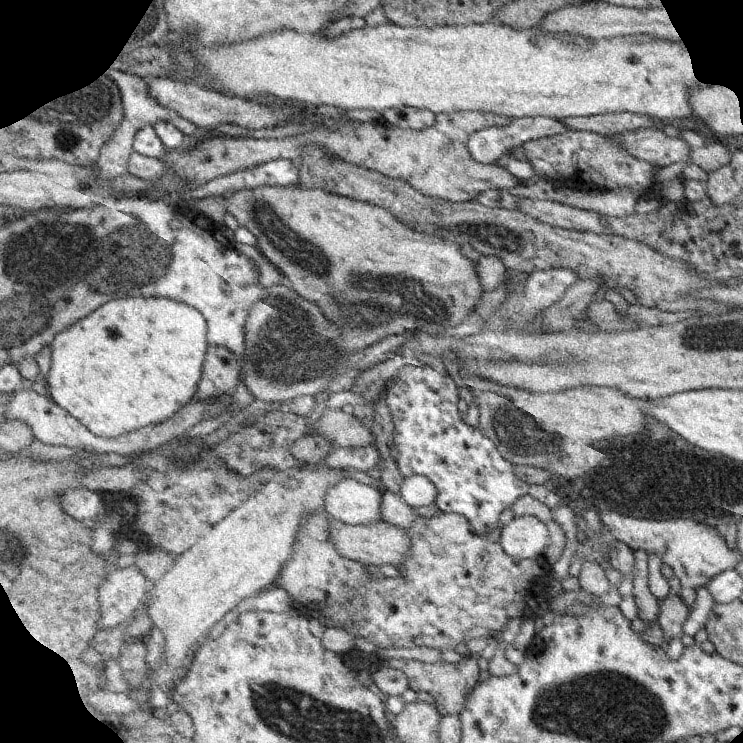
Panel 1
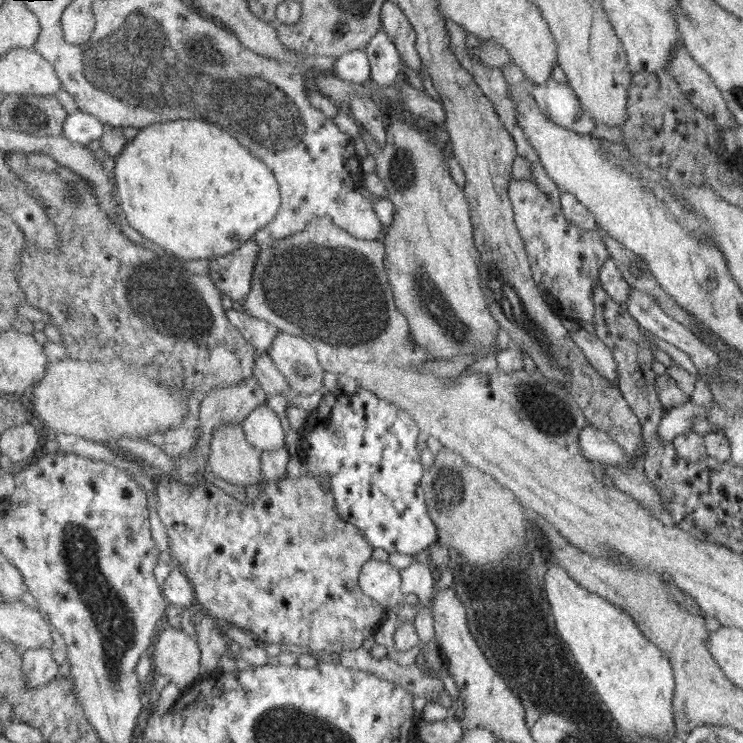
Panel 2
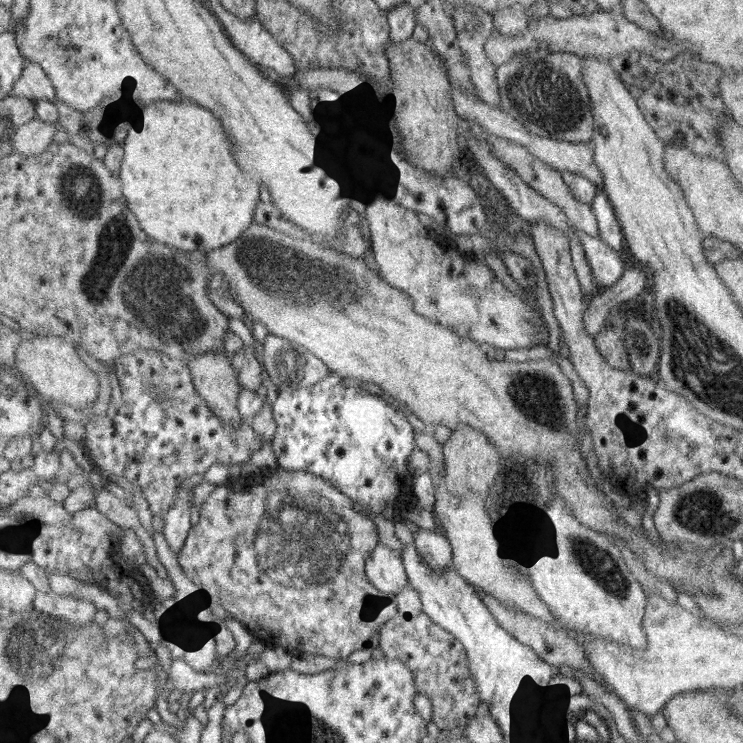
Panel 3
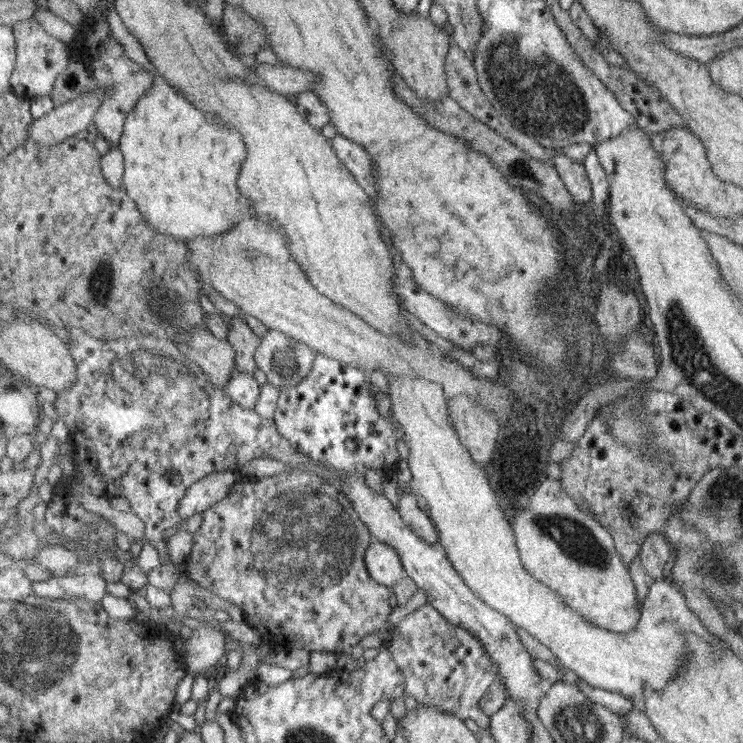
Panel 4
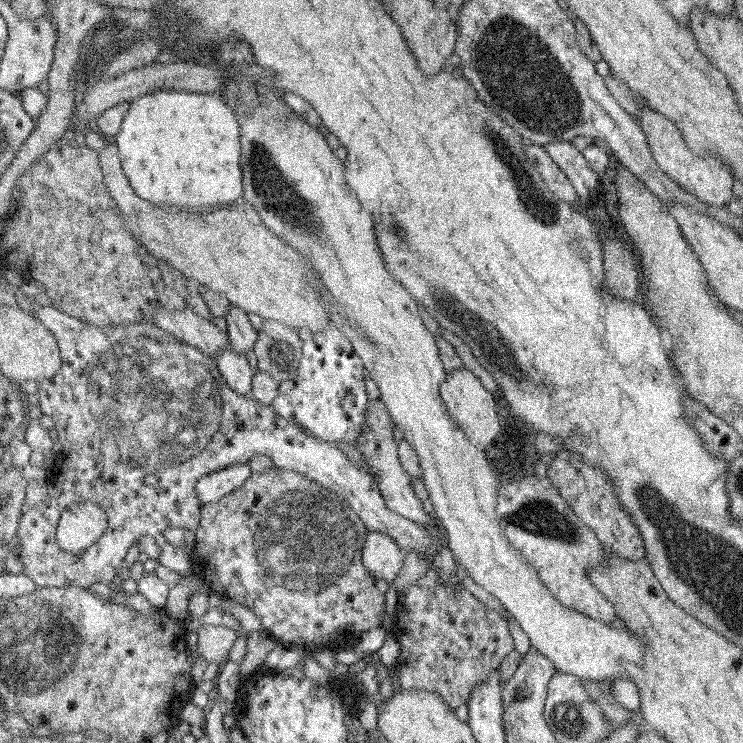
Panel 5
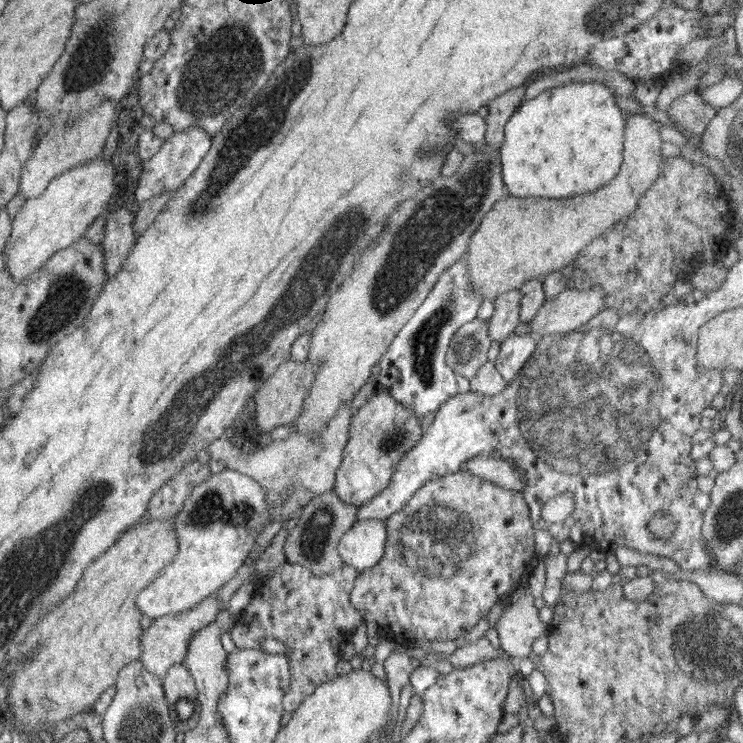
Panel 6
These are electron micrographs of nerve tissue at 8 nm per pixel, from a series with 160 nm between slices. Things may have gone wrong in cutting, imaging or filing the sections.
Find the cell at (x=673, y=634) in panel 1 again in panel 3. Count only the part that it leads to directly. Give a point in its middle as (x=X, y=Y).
(x=485, y=732)

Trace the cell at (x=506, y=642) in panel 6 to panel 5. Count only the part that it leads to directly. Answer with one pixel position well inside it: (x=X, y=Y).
(x=215, y=642)

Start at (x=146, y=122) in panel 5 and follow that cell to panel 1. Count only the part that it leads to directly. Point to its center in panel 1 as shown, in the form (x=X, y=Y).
(x=134, y=360)

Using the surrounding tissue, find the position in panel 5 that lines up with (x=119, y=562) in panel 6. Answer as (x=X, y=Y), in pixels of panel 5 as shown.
(x=623, y=562)

